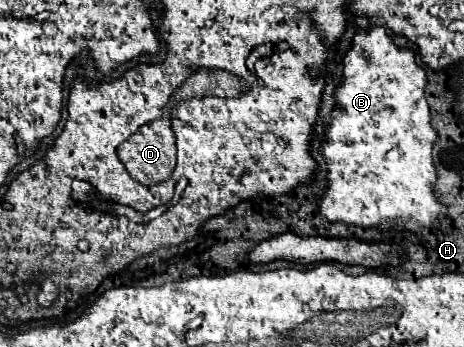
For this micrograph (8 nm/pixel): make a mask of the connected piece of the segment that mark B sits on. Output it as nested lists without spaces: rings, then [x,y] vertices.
[[[374,27],[370,31],[358,31],[356,33],[352,49],[344,57],[344,81],[342,81],[342,85],[334,93],[338,105],[332,111],[332,125],[328,127],[326,141],[322,143],[324,159],[326,159],[326,165],[328,165],[328,179],[330,179],[330,183],[328,183],[328,189],[324,193],[324,199],[318,201],[318,207],[320,207],[320,213],[328,221],[346,221],[346,223],[358,225],[358,227],[374,227],[382,219],[398,219],[398,217],[400,219],[414,219],[414,221],[418,221],[422,225],[432,225],[436,221],[446,221],[448,219],[446,207],[436,199],[434,189],[432,189],[432,183],[436,181],[436,169],[434,169],[434,163],[432,163],[432,145],[438,139],[438,135],[436,135],[436,131],[430,125],[430,107],[428,107],[428,103],[424,99],[424,87],[426,87],[426,73],[424,73],[424,69],[420,69],[416,65],[414,53],[408,51],[408,49],[398,49],[394,45],[394,41],[390,39],[390,35],[386,33],[386,29]]]

